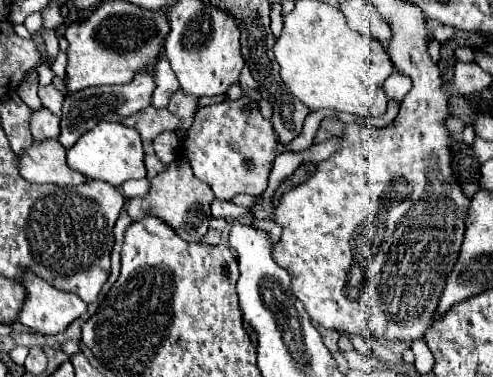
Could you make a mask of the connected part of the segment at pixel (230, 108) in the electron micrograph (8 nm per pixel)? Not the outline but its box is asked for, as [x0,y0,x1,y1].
[179,97,277,201]

